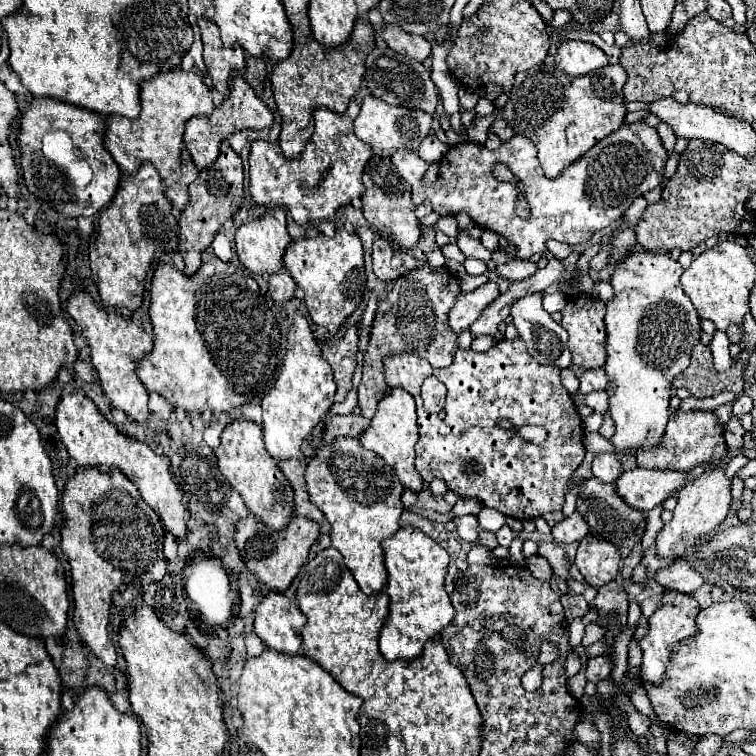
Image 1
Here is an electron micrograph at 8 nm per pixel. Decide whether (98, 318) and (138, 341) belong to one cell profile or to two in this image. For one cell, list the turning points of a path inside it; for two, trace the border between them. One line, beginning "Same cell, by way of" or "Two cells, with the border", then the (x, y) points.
Same cell, by way of (118, 349)

